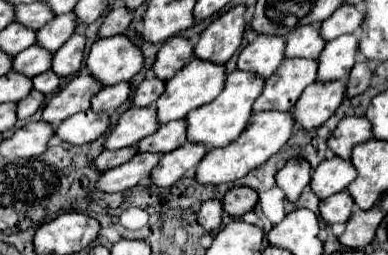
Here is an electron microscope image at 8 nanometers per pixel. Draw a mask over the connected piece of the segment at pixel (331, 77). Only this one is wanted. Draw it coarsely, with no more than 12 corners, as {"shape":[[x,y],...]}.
{"shape":[[354,34],[326,42],[318,82],[346,80],[356,64]]}

